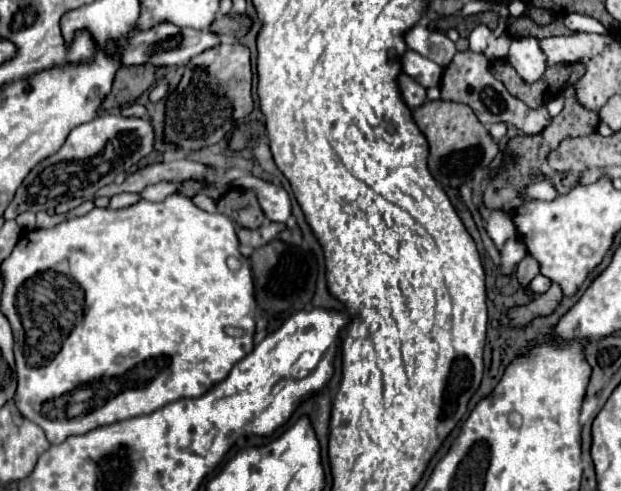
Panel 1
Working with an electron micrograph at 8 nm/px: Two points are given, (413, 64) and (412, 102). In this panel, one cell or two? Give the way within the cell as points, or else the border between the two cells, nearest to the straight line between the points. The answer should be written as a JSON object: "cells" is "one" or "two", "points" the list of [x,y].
{"cells":"two","points":[[403,72],[427,90]]}

